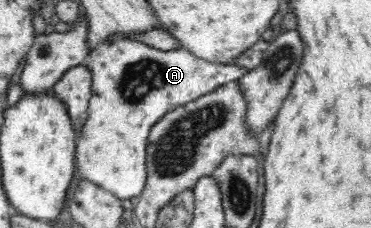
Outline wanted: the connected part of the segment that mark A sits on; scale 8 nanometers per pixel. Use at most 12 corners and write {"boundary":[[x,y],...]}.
{"boundary":[[100,42],[75,163],[121,200],[175,106],[247,71],[185,46]]}

